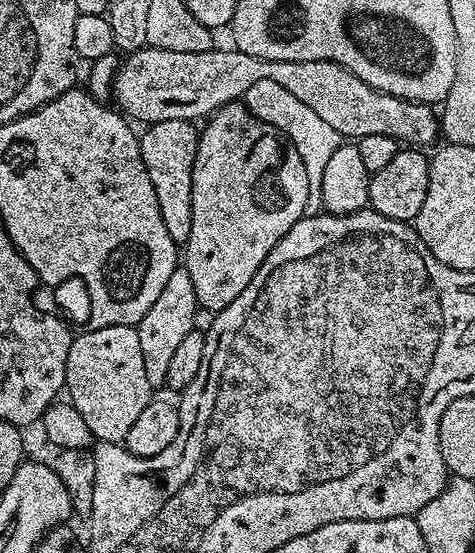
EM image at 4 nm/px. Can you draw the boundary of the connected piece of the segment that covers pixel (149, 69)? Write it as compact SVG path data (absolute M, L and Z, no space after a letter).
M144 46L143 49L129 53L127 57L121 61L119 70L116 71L116 88L114 91L115 101L118 103L119 109L123 111L129 119L144 122L143 124L151 124L161 122L162 120L204 120L216 113L221 106L225 106L228 102L234 102L243 99L244 94L254 84L262 81L270 81L274 84L282 84L282 88L286 88L286 92L291 92L292 95L298 96L298 100L302 100L302 104L307 104L321 120L326 120L326 124L330 124L330 128L334 128L334 132L340 134L341 139L359 140L362 136L390 136L395 142L407 144L412 148L428 148L428 145L437 137L441 137L442 131L440 128L440 120L435 110L427 102L415 102L414 100L406 100L398 96L390 96L386 92L378 92L378 88L370 88L370 84L366 84L366 80L358 80L358 76L354 76L354 72L350 72L345 66L341 66L338 62L327 62L326 60L282 60L281 62L264 62L258 56L246 56L246 52L235 48L227 48L228 50L219 50L213 48L210 50L163 50L157 46Z

